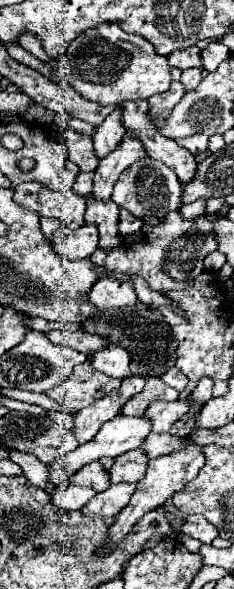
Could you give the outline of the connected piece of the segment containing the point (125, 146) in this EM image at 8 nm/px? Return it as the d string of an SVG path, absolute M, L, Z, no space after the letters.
M126 133L124 139L120 141L120 145L108 153L106 157L100 159L100 165L96 169L94 175L94 187L92 193L98 199L110 199L114 181L118 179L118 175L122 171L126 171L132 163L146 159L146 149L142 145L142 141L134 135L134 133Z

